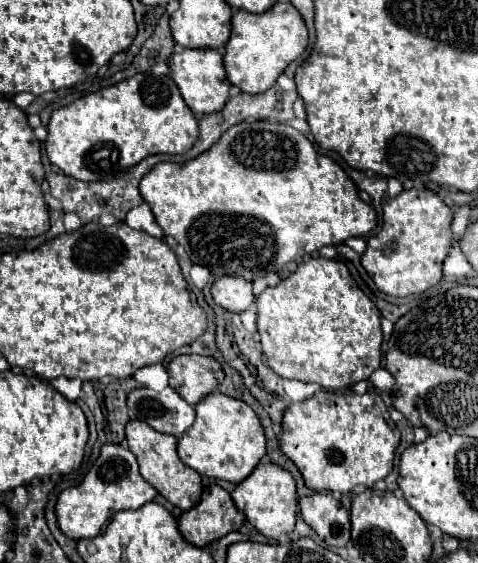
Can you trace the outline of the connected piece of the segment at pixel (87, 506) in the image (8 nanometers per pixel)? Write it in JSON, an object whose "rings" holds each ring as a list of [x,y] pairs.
{"rings":[[[105,444],[101,448],[99,458],[93,462],[91,470],[87,472],[85,480],[75,486],[67,488],[59,494],[57,500],[57,522],[59,528],[67,538],[81,540],[81,538],[93,538],[101,532],[105,522],[111,518],[113,512],[119,510],[137,510],[143,504],[151,502],[157,496],[157,490],[143,480],[139,474],[139,464],[133,452],[119,444]]]}

